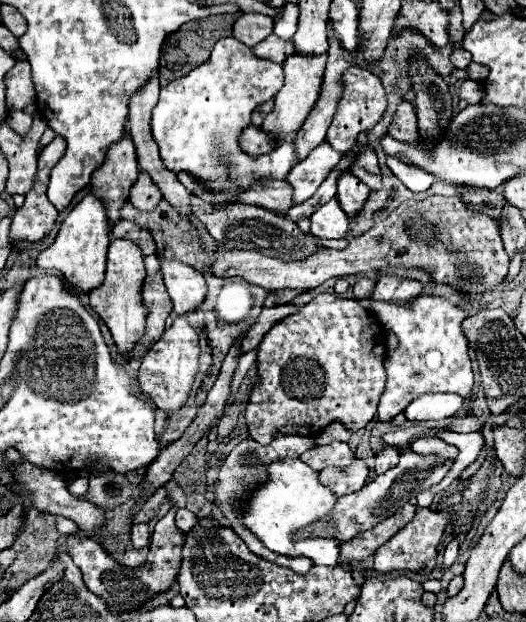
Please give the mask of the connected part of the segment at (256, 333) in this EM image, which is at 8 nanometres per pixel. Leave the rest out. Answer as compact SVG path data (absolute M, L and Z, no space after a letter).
M283 304L283 306L273 306L273 308L263 308L263 312L259 314L257 322L249 328L249 332L245 334L245 338L241 340L241 354L255 350L257 344L263 340L263 336L271 330L271 326L279 320L283 320L285 316L293 314L295 310L291 308L291 304Z

